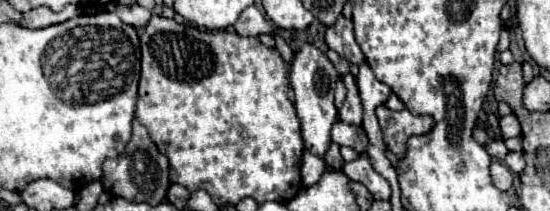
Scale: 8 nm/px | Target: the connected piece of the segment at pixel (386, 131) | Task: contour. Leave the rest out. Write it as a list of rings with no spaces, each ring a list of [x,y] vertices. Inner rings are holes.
[[[378,107],[376,117],[380,123],[380,131],[382,131],[386,149],[390,153],[394,153],[398,159],[404,157],[406,141],[410,135],[428,133],[434,125],[434,119],[430,115],[412,115],[408,109],[390,111],[390,109]]]

